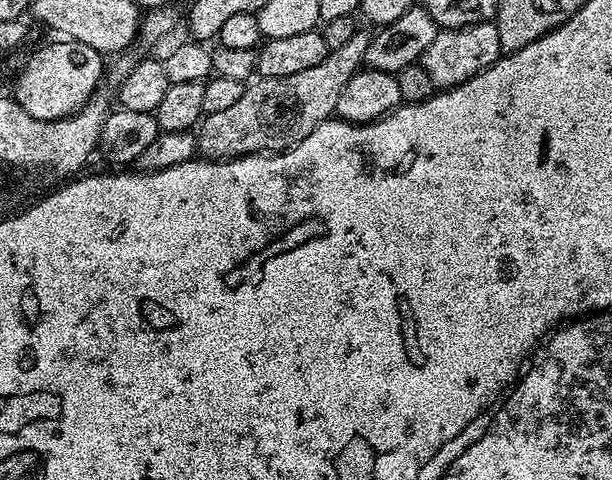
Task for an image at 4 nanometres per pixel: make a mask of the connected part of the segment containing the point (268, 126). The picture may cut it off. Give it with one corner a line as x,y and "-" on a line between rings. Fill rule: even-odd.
359,30
351,34
351,38
343,46
329,51
327,58
319,62
319,66
311,66
311,70
299,70
299,74
291,74
283,78
257,78
246,87
243,98
238,98
228,110
219,110
219,114
208,114
202,119
197,132
197,146
202,157
211,160
234,160
236,156
252,156
254,154
272,154
286,152
295,147
311,130
315,130
323,121
330,119
337,111
339,94
353,75
359,71
365,61
365,51
371,39
370,33

